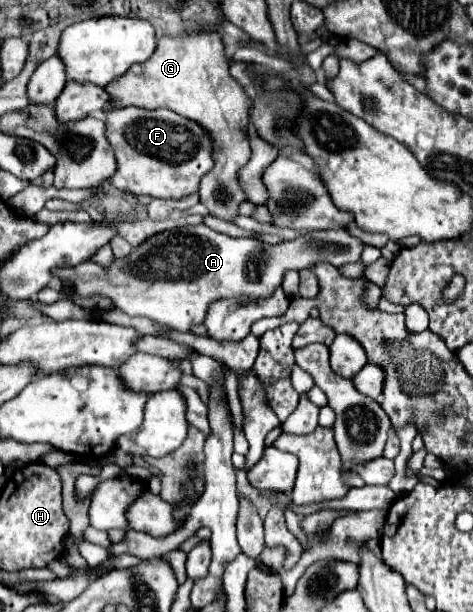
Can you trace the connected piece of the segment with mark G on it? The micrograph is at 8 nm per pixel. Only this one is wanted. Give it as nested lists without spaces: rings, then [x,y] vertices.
[[[199,32],[161,38],[157,50],[147,62],[133,64],[123,76],[109,82],[105,92],[117,108],[171,108],[177,114],[201,122],[213,134],[217,146],[217,152],[213,152],[215,168],[205,176],[205,180],[201,180],[201,204],[205,204],[217,218],[231,220],[237,216],[237,206],[245,200],[245,194],[241,194],[241,188],[237,186],[237,170],[249,160],[249,142],[245,136],[249,98],[229,76],[227,56],[219,34]]]

